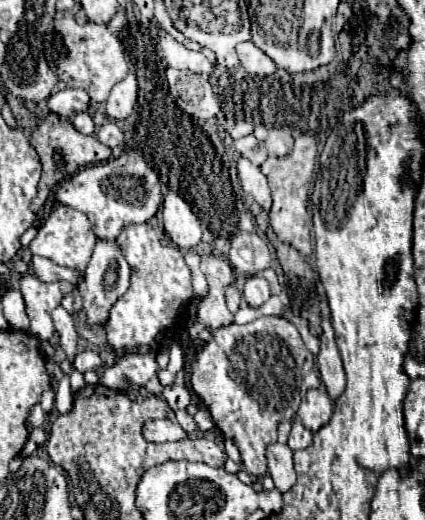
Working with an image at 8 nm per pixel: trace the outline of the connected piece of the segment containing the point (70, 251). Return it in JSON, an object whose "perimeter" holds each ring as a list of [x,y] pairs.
{"perimeter":[[[58,205],[40,227],[36,237],[29,244],[29,248],[33,255],[47,258],[58,265],[64,265],[64,267],[80,269],[80,272],[84,274],[96,240],[92,225],[84,213],[80,213],[72,207]]]}

